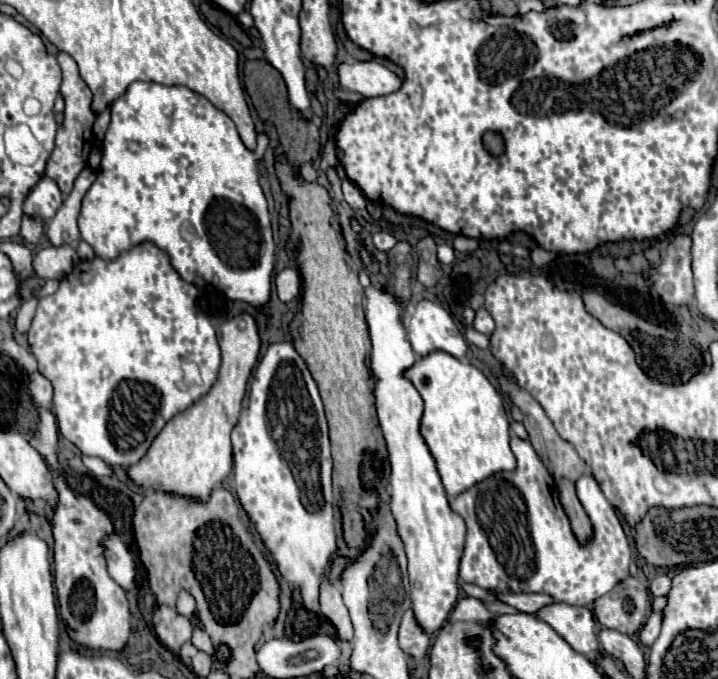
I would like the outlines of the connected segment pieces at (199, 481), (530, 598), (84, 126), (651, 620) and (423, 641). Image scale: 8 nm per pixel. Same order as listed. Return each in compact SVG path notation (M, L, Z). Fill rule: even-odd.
M247 312L221 324L217 338L221 346L221 370L217 382L189 410L181 412L179 416L173 416L159 432L159 436L153 440L143 460L127 468L127 476L139 488L149 490L159 486L167 494L207 502L213 486L223 482L231 474L233 456L229 434L237 424L241 400L245 396L245 386L257 362L261 342L257 334L257 324Z
M497 594L501 602L517 608L519 612L527 612L527 614L535 614L541 608L553 604L555 600L547 594Z
M57 52L55 54L61 70L63 70L63 82L61 82L61 96L65 100L65 118L63 118L63 126L59 128L57 140L55 140L55 150L47 162L45 168L45 176L53 178L63 196L67 196L73 188L75 178L79 176L79 172L87 166L87 158L89 158L89 150L91 150L91 136L93 136L93 122L95 122L95 112L91 110L91 90L87 88L87 84L81 80L79 70L75 60L65 54L65 52Z
M661 612L659 614L651 614L649 618L647 618L647 622L643 624L643 628L641 628L641 632L639 632L639 642L643 644L643 646L651 646L653 642L655 642L655 638L659 636L659 628L661 628Z
M407 610L403 614L401 626L399 626L399 646L403 652L407 652L413 658L425 658L427 656L429 636L415 622L413 610Z

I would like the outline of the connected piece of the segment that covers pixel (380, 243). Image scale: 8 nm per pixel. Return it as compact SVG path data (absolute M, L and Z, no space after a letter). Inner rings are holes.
M377 232L377 234L371 236L371 242L373 242L373 246L375 246L377 250L389 252L389 250L395 246L397 240L395 240L391 234L387 234L387 232Z

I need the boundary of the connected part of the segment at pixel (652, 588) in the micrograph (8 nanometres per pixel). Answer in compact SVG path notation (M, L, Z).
M657 576L655 580L651 580L651 584L649 584L649 592L651 592L651 596L665 596L667 592L669 592L669 588L671 588L671 578L669 576Z

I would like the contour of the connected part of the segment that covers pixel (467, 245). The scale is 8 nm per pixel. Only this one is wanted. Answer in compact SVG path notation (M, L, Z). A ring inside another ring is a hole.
M455 236L455 244L453 244L455 251L469 253L475 251L475 248L477 248L477 246L479 246L479 242L477 242L477 240L473 240L473 238Z

